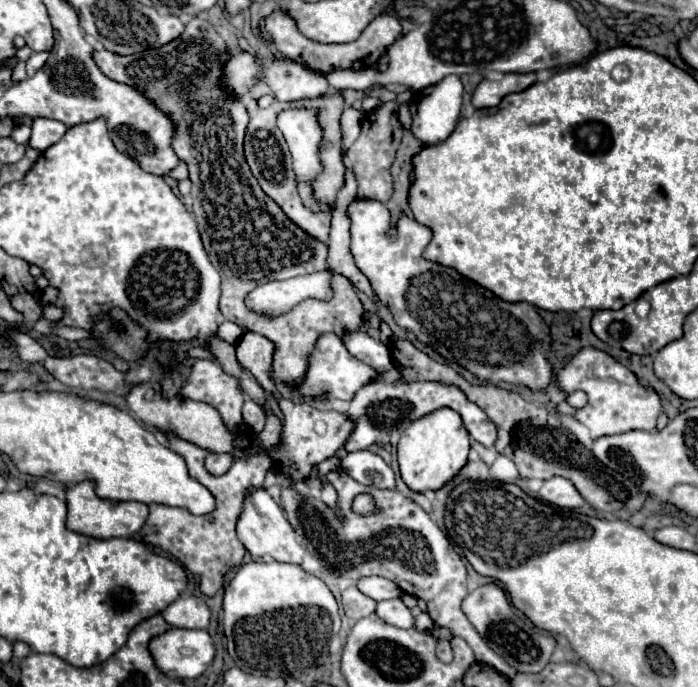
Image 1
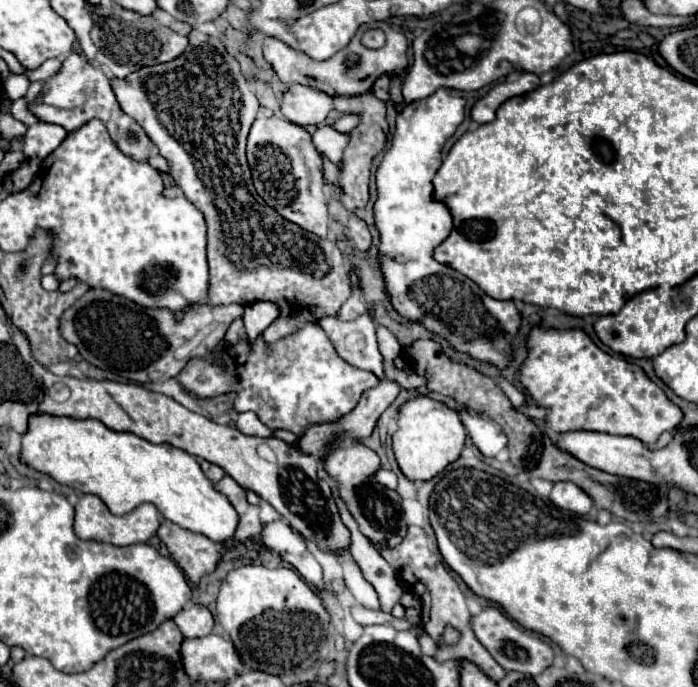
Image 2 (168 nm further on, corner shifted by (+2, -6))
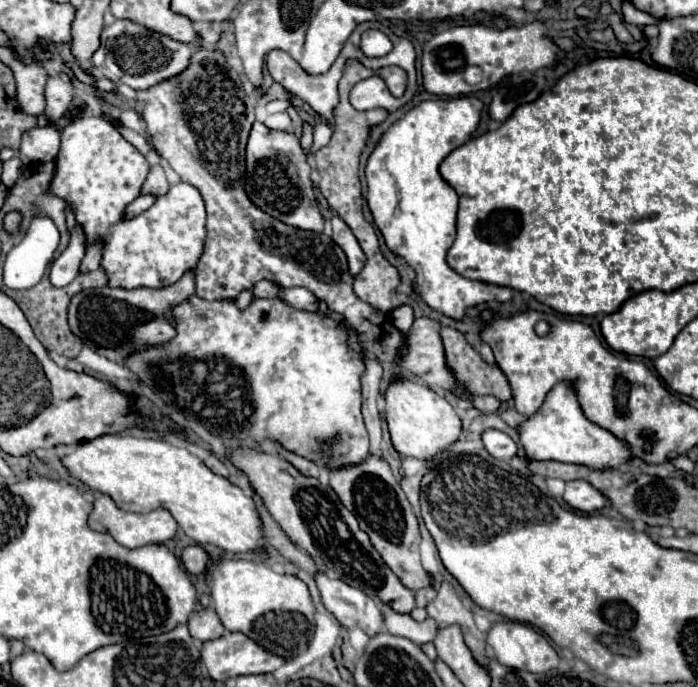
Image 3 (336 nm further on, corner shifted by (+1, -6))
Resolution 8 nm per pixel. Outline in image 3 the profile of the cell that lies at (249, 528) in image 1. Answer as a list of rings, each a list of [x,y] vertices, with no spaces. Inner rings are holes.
[[[323,570],[315,574],[315,582],[317,582],[325,608],[343,626],[347,628],[357,626],[369,636],[381,632],[383,616],[381,616],[379,606],[373,602],[373,598],[369,598],[361,590],[355,590],[353,586],[347,586],[347,582],[343,580],[329,578]]]

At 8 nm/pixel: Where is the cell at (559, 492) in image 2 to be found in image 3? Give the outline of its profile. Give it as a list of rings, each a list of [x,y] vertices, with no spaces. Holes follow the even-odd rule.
[[[585,480],[567,482],[563,500],[573,510],[579,510],[579,512],[595,512],[595,510],[603,510],[607,506],[607,500],[603,498],[603,494],[599,494],[599,490],[595,490]]]

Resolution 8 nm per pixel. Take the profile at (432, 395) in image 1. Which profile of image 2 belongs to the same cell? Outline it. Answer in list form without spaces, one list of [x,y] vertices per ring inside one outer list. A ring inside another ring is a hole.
[[[462,412],[462,422],[466,432],[470,434],[472,442],[478,446],[478,450],[484,456],[496,456],[502,448],[506,448],[508,438],[504,434],[504,430],[492,422],[492,420],[484,420],[480,416],[470,416],[468,412]]]

